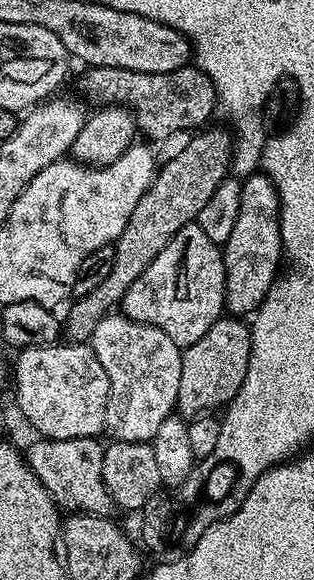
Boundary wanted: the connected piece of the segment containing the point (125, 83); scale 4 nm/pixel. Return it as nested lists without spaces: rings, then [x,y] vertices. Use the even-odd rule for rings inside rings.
[[[196,65],[153,75],[130,69],[88,67],[81,73],[76,87],[89,104],[127,105],[136,119],[139,134],[148,141],[168,139],[175,131],[195,132],[209,122],[207,119],[211,117],[212,111],[214,115],[218,107],[216,90],[210,77],[206,77],[206,73]]]

